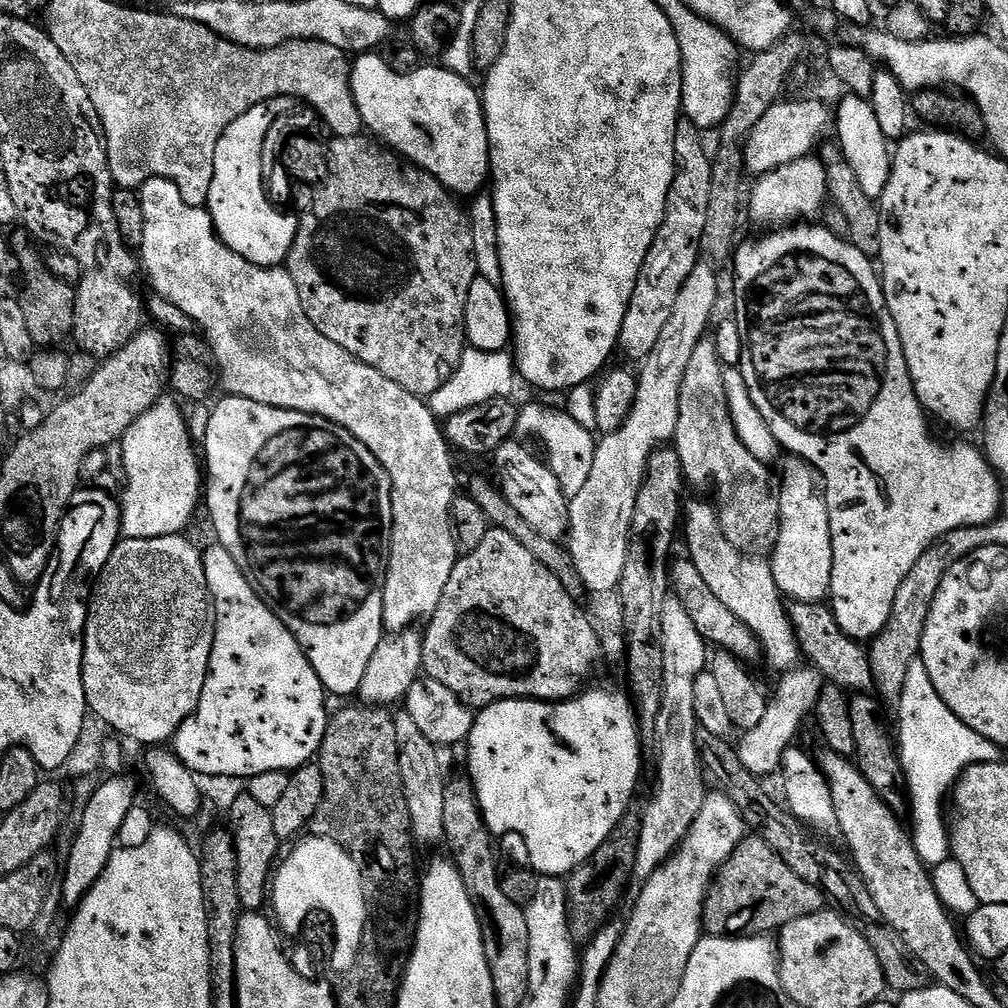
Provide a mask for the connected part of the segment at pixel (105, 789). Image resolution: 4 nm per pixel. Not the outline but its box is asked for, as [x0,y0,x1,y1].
[60,774,137,906]

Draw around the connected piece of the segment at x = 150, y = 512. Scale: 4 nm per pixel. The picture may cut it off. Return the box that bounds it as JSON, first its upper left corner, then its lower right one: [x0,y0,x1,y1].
[120,396,204,540]

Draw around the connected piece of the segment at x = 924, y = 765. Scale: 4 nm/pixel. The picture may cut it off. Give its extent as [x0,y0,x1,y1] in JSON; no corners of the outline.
[898,658,1001,866]

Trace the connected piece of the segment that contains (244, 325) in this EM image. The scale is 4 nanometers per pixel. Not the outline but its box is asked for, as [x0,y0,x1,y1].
[138,178,458,634]

